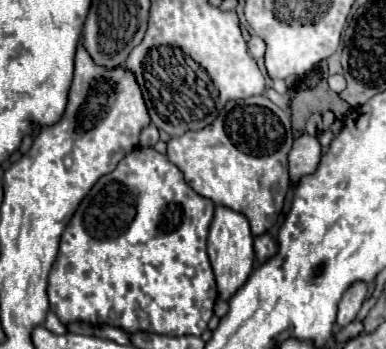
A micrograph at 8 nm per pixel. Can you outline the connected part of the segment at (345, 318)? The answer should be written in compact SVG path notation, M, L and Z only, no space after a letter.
M356 282L354 286L350 286L346 290L346 294L342 296L342 300L338 304L338 326L346 326L356 318L366 294L368 294L368 290L366 290L364 282Z

